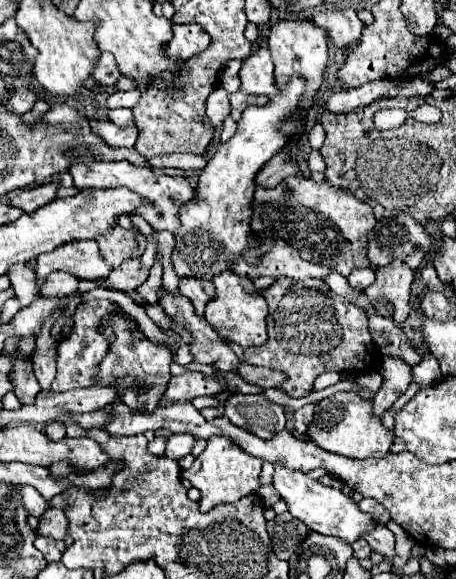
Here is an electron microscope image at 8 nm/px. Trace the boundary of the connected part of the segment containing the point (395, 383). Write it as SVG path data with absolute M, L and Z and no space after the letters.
M382 356L380 364L382 374L382 386L374 396L374 412L382 416L382 412L394 404L402 392L406 392L408 384L412 382L412 366L408 366L402 358L394 356Z

